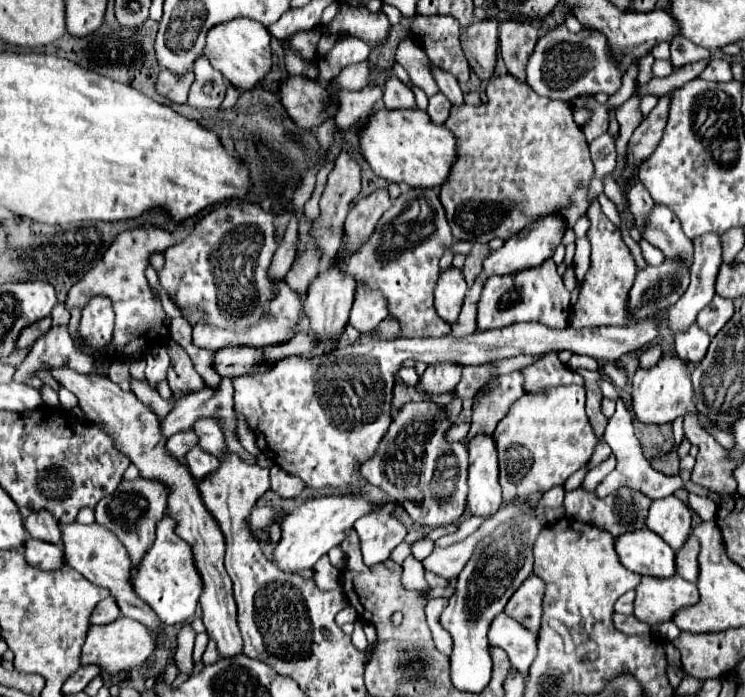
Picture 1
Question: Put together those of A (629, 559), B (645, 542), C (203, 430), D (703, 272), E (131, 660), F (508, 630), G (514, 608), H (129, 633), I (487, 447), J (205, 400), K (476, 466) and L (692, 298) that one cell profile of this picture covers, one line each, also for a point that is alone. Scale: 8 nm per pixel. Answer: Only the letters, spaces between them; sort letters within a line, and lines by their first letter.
A B
C
D L
E H
F
G
I K
J

